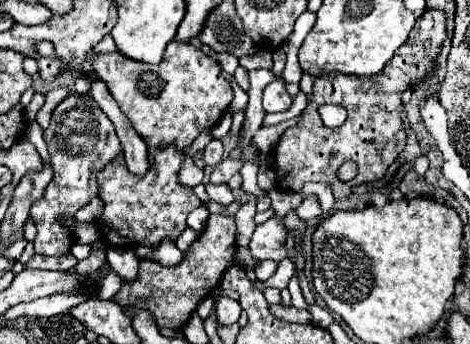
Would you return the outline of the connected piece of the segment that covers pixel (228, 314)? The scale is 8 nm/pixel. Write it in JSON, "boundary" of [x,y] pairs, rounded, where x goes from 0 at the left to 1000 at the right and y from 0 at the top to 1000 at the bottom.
{"boundary":[[[462,840],[462,852],[453,852],[453,863],[462,869],[462,881],[457,881],[462,939],[466,939],[466,945],[491,945],[491,939],[504,939],[509,916],[513,916],[513,887],[509,887],[500,869],[479,863],[470,840]]]}

